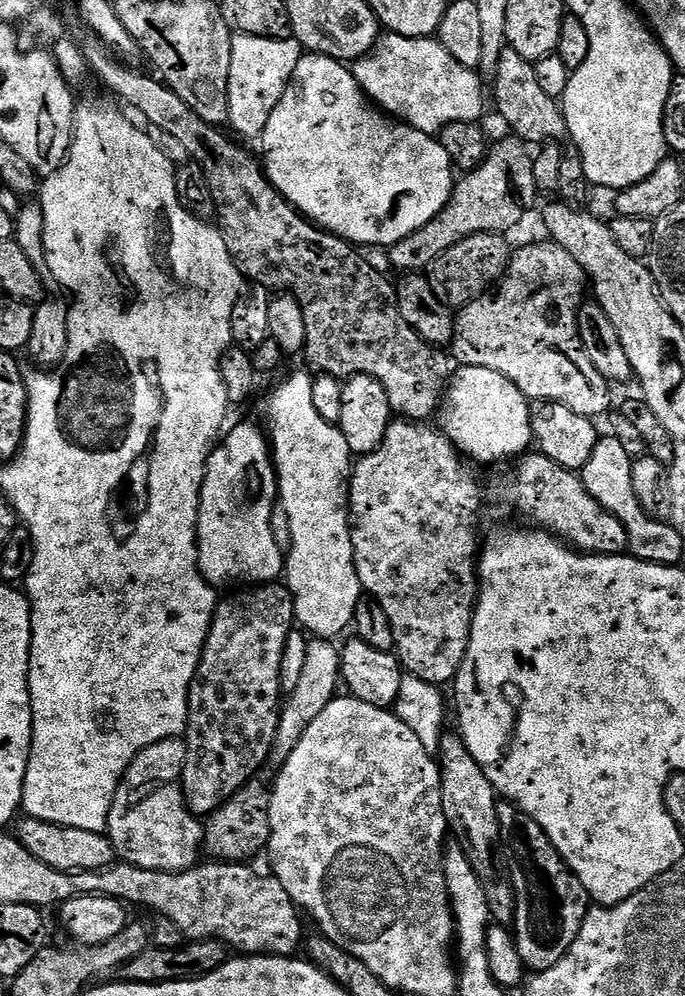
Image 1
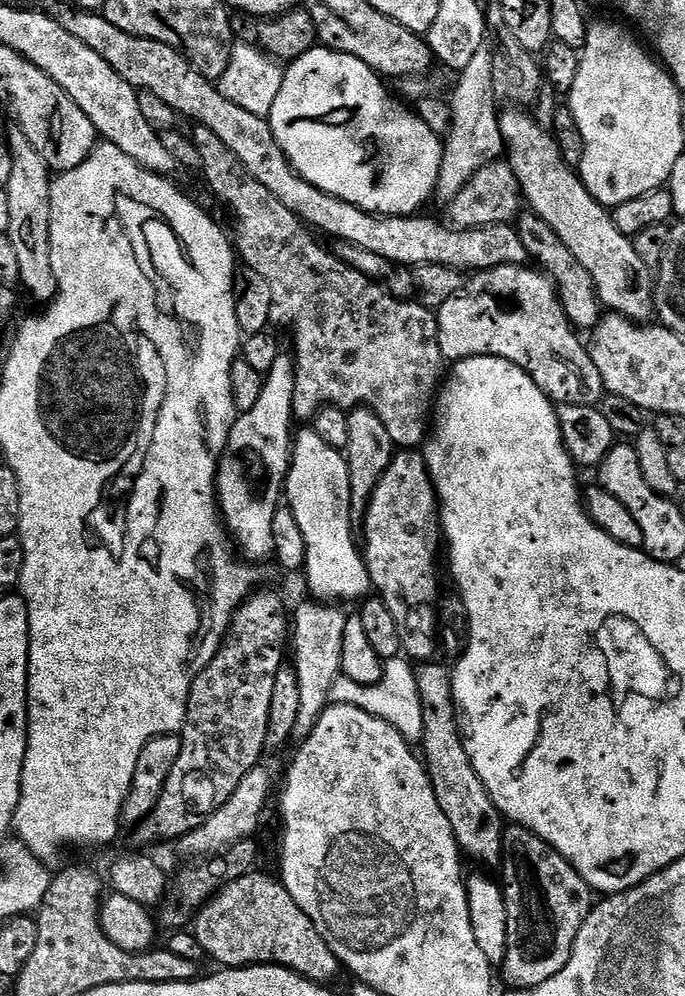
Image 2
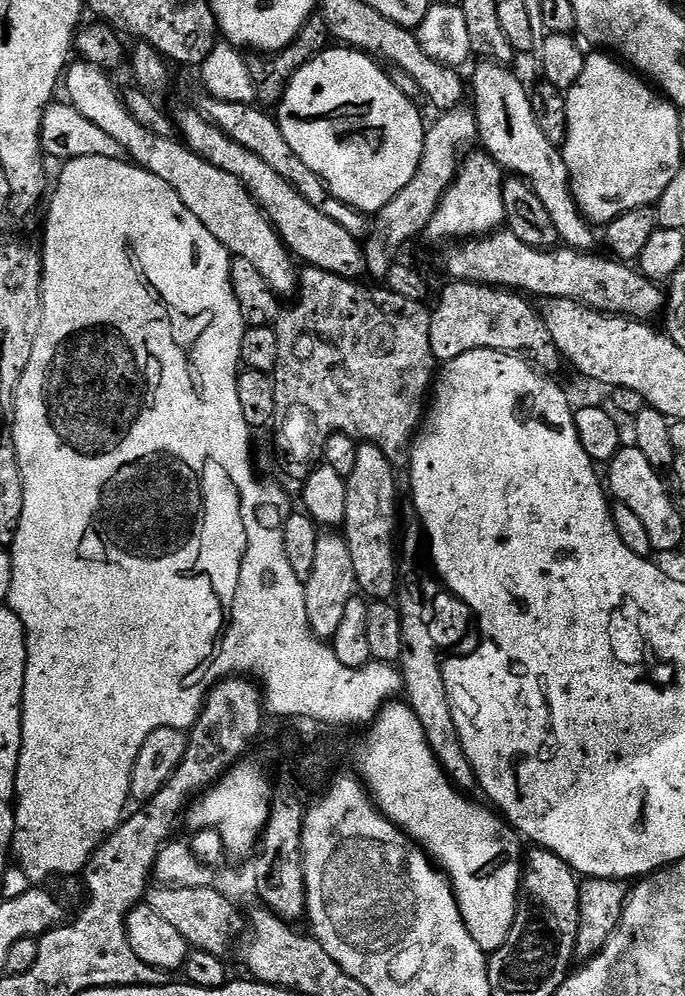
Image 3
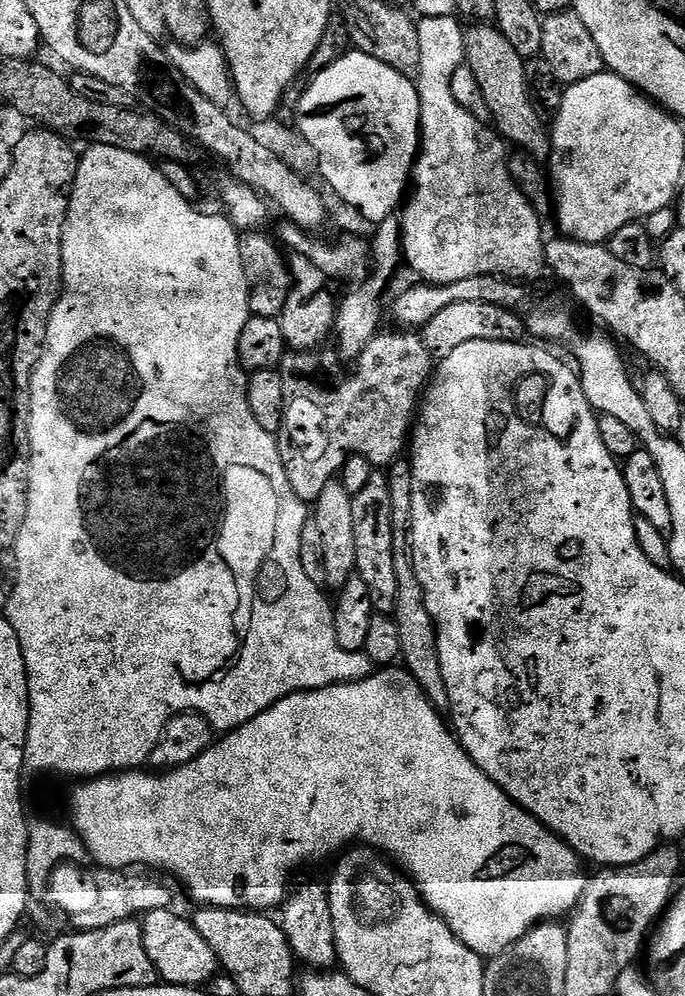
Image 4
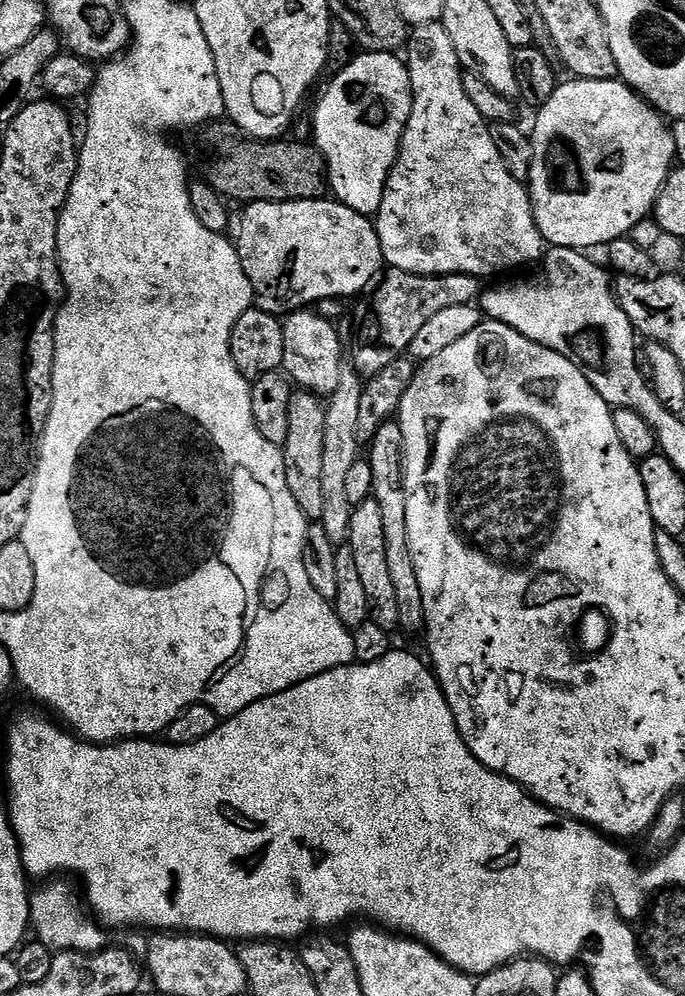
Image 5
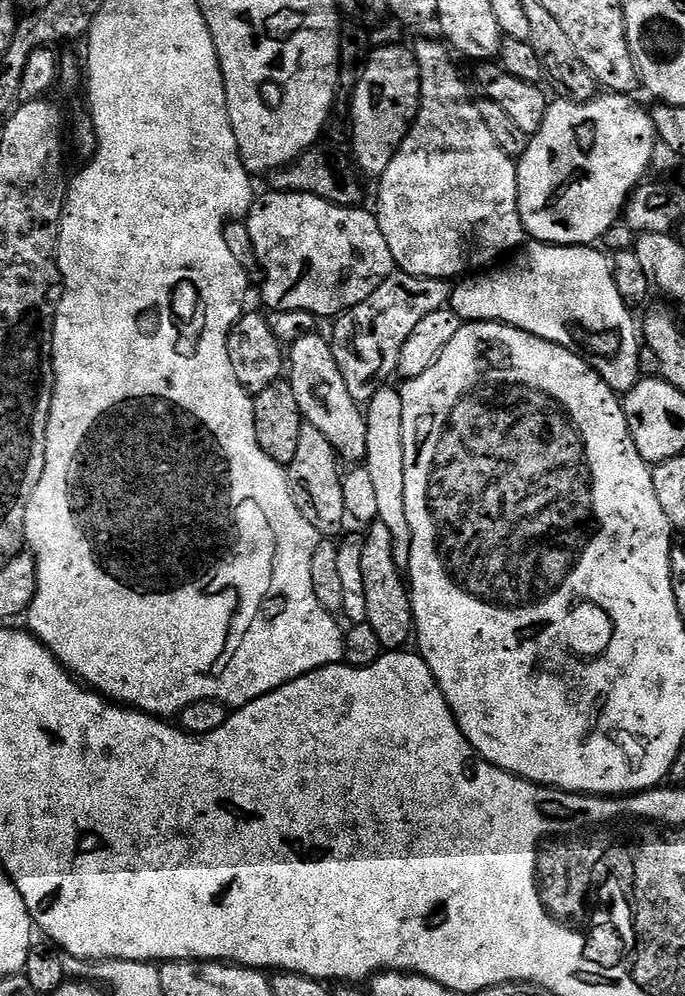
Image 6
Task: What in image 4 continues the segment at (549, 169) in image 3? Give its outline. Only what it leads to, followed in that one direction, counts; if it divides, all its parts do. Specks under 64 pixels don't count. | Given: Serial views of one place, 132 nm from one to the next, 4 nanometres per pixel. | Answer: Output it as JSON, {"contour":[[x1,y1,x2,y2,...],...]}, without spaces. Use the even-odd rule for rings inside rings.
{"contour":[[480,22,465,31,464,58,474,78,478,78,478,86,482,86,482,94,486,94,486,106,490,106,494,127,501,137,509,145,516,144,512,146,521,152,529,152,537,158,547,157,552,151,550,132,545,117,528,93,525,57,520,56,491,23]]}

